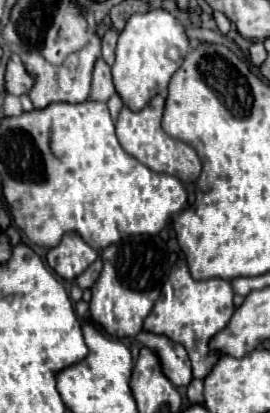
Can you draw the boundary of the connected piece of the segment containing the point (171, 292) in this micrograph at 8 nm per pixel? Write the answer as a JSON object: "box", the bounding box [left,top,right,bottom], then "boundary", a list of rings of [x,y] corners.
{"box":[144,260,236,378],"boundary":[[[180,260],[174,264],[174,274],[170,270],[169,278],[163,284],[160,298],[146,317],[144,330],[162,334],[172,342],[182,344],[192,360],[194,378],[206,378],[214,368],[214,364],[224,356],[220,350],[212,350],[208,344],[218,332],[222,332],[228,326],[236,310],[232,304],[232,298],[234,298],[234,292],[230,288],[230,282],[220,278],[194,280],[190,276],[186,262]]]}

